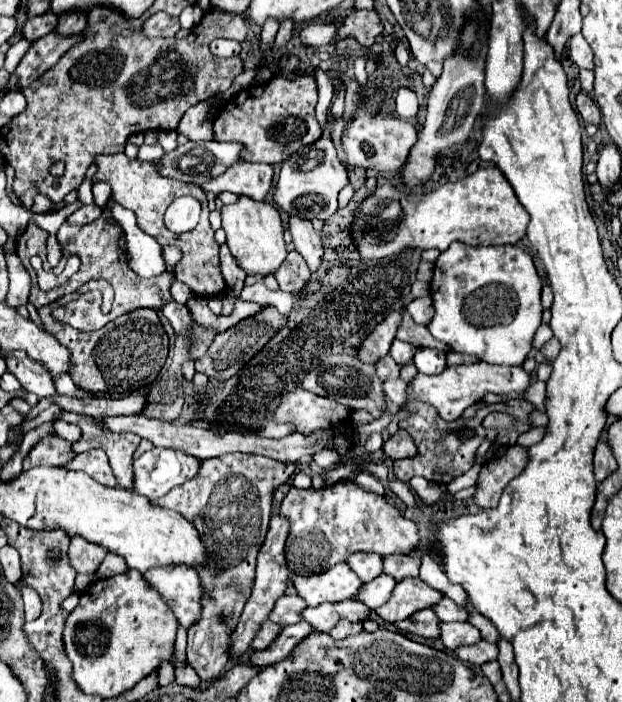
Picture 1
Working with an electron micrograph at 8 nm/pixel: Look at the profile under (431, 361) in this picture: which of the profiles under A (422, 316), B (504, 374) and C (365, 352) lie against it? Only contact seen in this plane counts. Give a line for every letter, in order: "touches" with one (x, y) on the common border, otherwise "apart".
A: apart
B: touches (432, 374)
C: apart

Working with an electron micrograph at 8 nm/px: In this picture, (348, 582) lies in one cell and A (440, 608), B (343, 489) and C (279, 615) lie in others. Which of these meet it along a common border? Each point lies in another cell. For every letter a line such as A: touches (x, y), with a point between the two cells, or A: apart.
A: apart
B: touches (319, 571)
C: touches (302, 599)

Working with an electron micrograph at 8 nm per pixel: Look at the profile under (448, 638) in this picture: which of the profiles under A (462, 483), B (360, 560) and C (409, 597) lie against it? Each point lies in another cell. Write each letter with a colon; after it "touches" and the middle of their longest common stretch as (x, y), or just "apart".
A: apart
B: apart
C: apart

